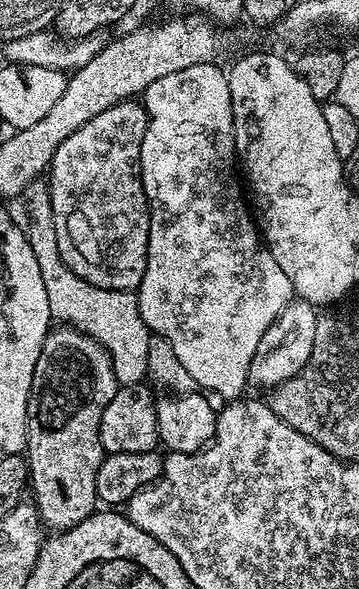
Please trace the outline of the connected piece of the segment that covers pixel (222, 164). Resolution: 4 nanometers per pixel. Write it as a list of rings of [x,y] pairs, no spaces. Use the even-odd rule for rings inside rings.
[[[198,63],[194,67],[185,67],[183,71],[174,71],[174,75],[162,75],[162,79],[154,79],[154,83],[150,83],[150,87],[146,87],[146,91],[142,94],[142,104],[148,113],[148,126],[146,135],[142,139],[140,174],[148,196],[150,239],[148,240],[146,275],[142,275],[142,283],[136,297],[142,319],[145,320],[150,333],[166,339],[166,343],[174,347],[178,360],[182,363],[182,367],[186,367],[186,371],[190,371],[190,379],[194,379],[196,386],[209,394],[217,393],[218,396],[224,397],[223,399],[236,399],[243,394],[240,392],[248,381],[248,368],[254,359],[254,351],[262,335],[266,335],[266,329],[282,315],[282,311],[294,299],[294,294],[290,279],[286,279],[282,267],[278,267],[274,255],[270,255],[267,245],[264,244],[261,230],[254,220],[253,210],[246,200],[246,193],[242,188],[242,177],[238,172],[230,83],[227,72],[223,68],[220,70],[218,66],[219,64],[216,63]]]

